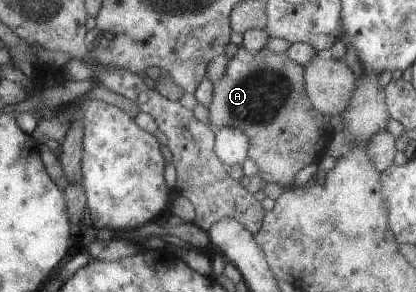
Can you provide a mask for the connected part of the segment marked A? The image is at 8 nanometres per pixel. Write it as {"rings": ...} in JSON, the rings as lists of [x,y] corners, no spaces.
{"rings":[[[237,46],[237,51],[235,51],[235,56],[227,59],[227,64],[225,65],[225,73],[221,75],[215,83],[212,84],[212,97],[211,103],[207,105],[208,118],[207,121],[209,125],[213,127],[231,127],[233,129],[239,129],[241,133],[245,133],[245,137],[249,141],[249,147],[247,147],[247,158],[251,159],[255,165],[257,165],[257,171],[259,171],[258,176],[265,182],[277,183],[281,185],[284,189],[292,188],[293,177],[295,173],[301,170],[306,165],[311,163],[319,163],[325,153],[325,145],[330,141],[333,132],[329,126],[330,117],[325,114],[319,114],[315,109],[312,109],[311,103],[308,102],[308,97],[306,95],[306,90],[304,87],[303,69],[301,66],[296,65],[293,61],[290,61],[284,53],[274,53],[269,51],[267,48],[262,48],[260,51],[247,51],[242,46]]]}

